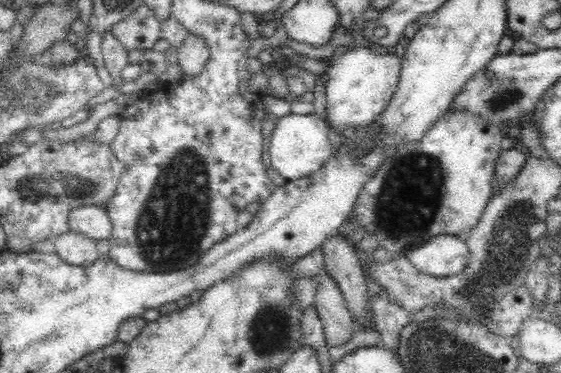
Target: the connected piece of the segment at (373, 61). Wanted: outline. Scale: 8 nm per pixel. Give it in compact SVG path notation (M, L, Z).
M354 47L333 61L325 82L326 112L330 126L366 127L374 124L379 114L386 110L397 89L401 58L396 53L376 53L366 47Z

